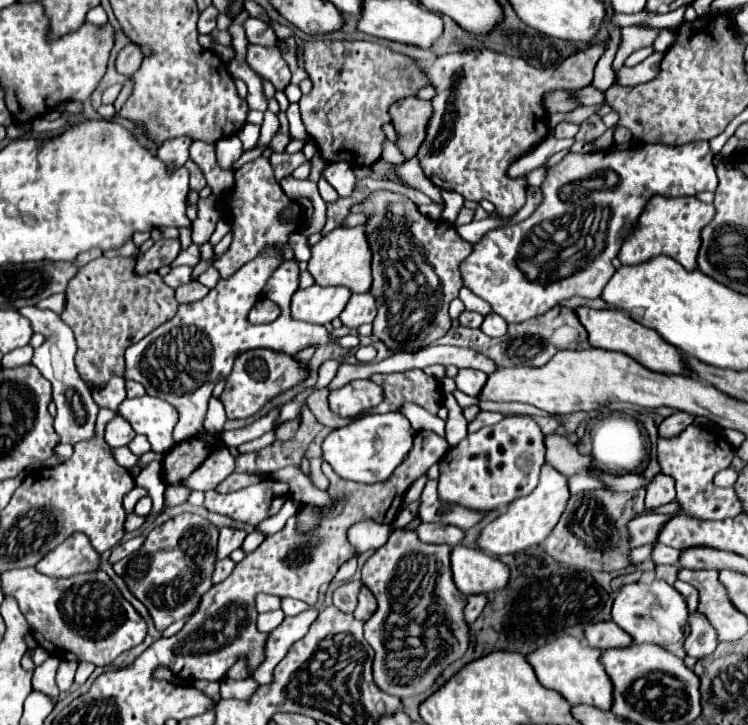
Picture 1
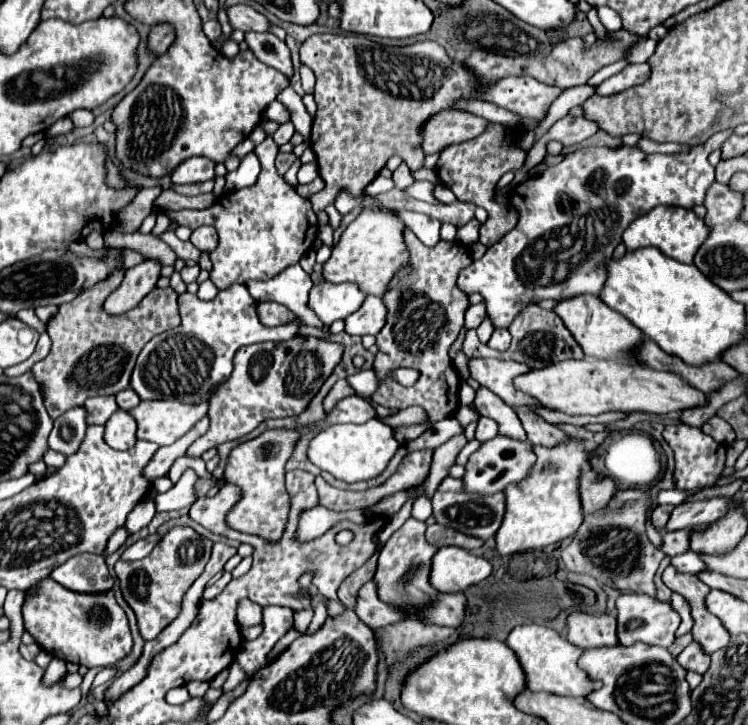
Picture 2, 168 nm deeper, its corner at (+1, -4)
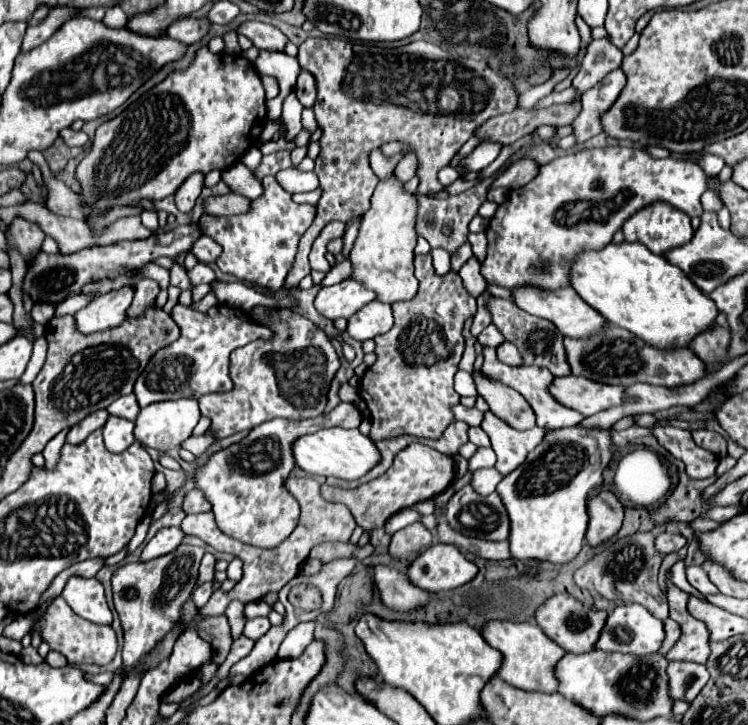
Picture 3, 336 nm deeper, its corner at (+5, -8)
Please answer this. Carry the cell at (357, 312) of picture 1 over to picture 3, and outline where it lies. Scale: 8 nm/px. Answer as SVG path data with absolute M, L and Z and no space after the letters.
M375 299L349 317L347 333L357 341L367 341L367 339L387 333L391 327L393 327L391 305Z

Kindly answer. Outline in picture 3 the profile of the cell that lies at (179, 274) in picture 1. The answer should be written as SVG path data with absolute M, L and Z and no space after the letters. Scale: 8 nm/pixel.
M199 263L199 265L195 265L195 267L189 271L189 279L191 279L193 285L199 285L199 283L211 285L211 283L217 279L217 275L215 275L215 271L213 271L209 265Z

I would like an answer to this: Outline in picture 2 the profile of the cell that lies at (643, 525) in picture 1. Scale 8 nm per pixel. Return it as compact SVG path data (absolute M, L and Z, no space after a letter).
M715 497L715 499L707 499L707 501L693 501L693 503L677 505L661 533L687 529L687 527L695 527L701 523L711 523L725 515L727 503L729 503L727 497Z

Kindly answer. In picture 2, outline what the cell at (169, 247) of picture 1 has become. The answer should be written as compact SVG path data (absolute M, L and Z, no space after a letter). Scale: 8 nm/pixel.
M145 259L143 263L125 271L123 283L115 289L115 295L107 299L105 311L125 313L135 307L151 289L155 289L161 275L161 263L157 259Z

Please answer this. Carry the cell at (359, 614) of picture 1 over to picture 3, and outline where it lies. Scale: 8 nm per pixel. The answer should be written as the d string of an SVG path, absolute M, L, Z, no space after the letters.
M375 565L375 583L381 591L381 599L387 607L399 609L399 611L413 611L419 605L427 603L429 593L423 593L413 583L409 583L407 575L395 567L389 565Z

